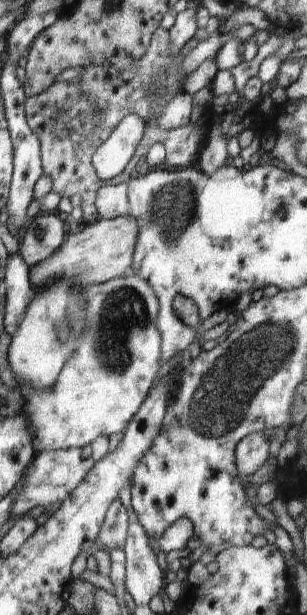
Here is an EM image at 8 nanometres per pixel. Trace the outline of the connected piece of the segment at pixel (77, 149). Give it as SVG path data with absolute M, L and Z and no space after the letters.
M159 27L153 32L153 36L151 36L151 44L149 44L147 52L143 54L143 58L133 62L133 66L126 71L120 71L119 68L115 67L115 64L110 63L105 63L98 67L93 65L82 67L78 72L79 76L72 82L56 81L39 96L26 98L25 110L27 123L29 128L31 128L31 131L38 137L42 146L41 157L43 174L51 177L51 180L53 181L52 190L59 197L71 198L75 194L81 196L82 203L80 206L83 208L83 225L94 223L99 218L99 212L97 212L97 206L95 206L95 198L97 197L99 188L103 187L103 182L101 182L93 167L95 152L97 152L97 148L111 136L112 130L115 129L115 126L119 124L125 116L132 113L137 114L137 116L139 116L145 123L145 133L143 140L141 140L143 156L147 156L147 150L149 150L153 144L161 142L163 147L166 148L165 167L169 170L175 171L196 165L199 152L201 152L203 143L207 138L208 128L205 126L206 121L202 120L195 124L189 122L180 128L162 129L158 124L158 118L161 115L161 105L157 104L151 96L147 96L146 93L149 92L147 88L151 88L151 86L149 86L151 80L160 76L161 66L172 66L174 70L178 71L181 68L183 58L185 58L197 44L199 44L199 41L194 38L189 40L189 42L175 54L175 58L171 58L173 52L169 50L169 46L171 46L169 30L164 30Z

